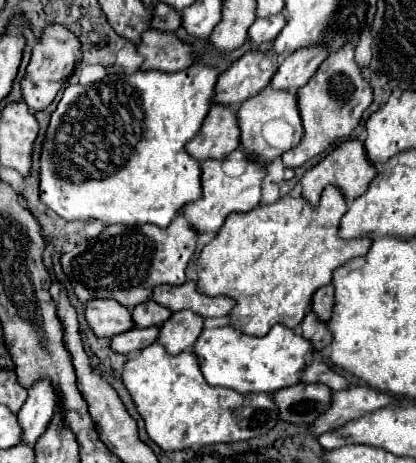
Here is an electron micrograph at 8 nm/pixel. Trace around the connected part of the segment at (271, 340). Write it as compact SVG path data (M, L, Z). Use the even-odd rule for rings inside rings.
M276 324L266 336L248 336L234 330L232 326L204 330L194 346L196 356L200 358L200 368L210 386L234 388L242 394L248 392L276 392L286 386L300 382L300 376L306 368L308 354L314 352L310 340L302 334L296 334L284 324Z

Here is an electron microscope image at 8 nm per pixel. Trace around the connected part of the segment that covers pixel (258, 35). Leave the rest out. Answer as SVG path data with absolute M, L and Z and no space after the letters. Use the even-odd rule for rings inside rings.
M284 12L272 16L272 18L258 18L258 20L250 26L248 34L250 34L250 38L252 38L256 44L260 44L260 42L272 42L272 40L280 34L280 30L284 28L284 24L286 24Z

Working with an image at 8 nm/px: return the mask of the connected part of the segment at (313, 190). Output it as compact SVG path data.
M346 140L342 144L338 144L330 154L326 154L314 168L310 168L304 178L300 180L302 184L302 196L312 204L312 206L318 206L318 200L320 200L320 192L324 190L324 186L338 186L346 200L354 200L356 196L362 196L370 184L370 180L376 176L376 166L368 160L366 156L366 148L360 140Z

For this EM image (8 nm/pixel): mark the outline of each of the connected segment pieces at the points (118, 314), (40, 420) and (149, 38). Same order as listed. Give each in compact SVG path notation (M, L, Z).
M108 298L88 300L86 320L96 336L116 336L134 328L132 312L116 300Z
M40 378L28 388L28 398L18 412L20 426L24 428L22 442L34 446L34 442L44 434L44 428L48 428L48 420L52 418L56 400L58 394L48 378Z
M154 28L142 34L138 52L146 58L142 70L178 72L186 70L194 62L190 44L178 40L174 32L160 32Z

